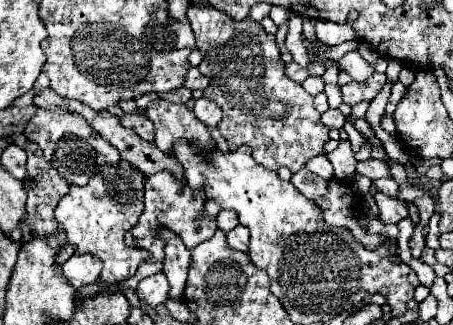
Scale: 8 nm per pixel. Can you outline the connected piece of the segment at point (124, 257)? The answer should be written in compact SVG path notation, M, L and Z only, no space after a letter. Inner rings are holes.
M125 162L121 168L105 168L103 176L93 176L89 186L71 186L69 192L61 198L55 208L55 218L67 234L67 242L75 248L77 254L95 254L103 260L103 270L97 280L101 286L111 286L133 276L139 264L149 258L149 252L129 248L123 242L123 236L133 228L143 212L143 176L133 172ZM131 194L141 194L133 204L123 204L117 198L133 198Z

